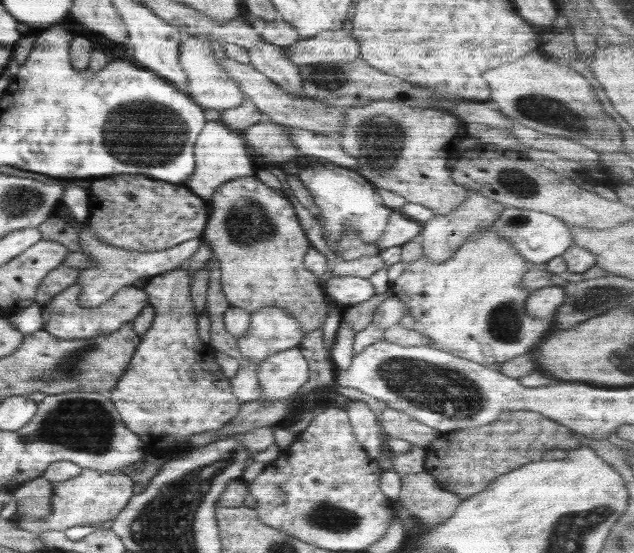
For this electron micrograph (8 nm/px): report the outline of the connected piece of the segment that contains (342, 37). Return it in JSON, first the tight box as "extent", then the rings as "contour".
{"extent":[284,30,360,66],"contour":[[[325,30],[317,36],[299,39],[284,48],[285,56],[299,66],[347,63],[360,58],[359,42],[345,30]]]}

